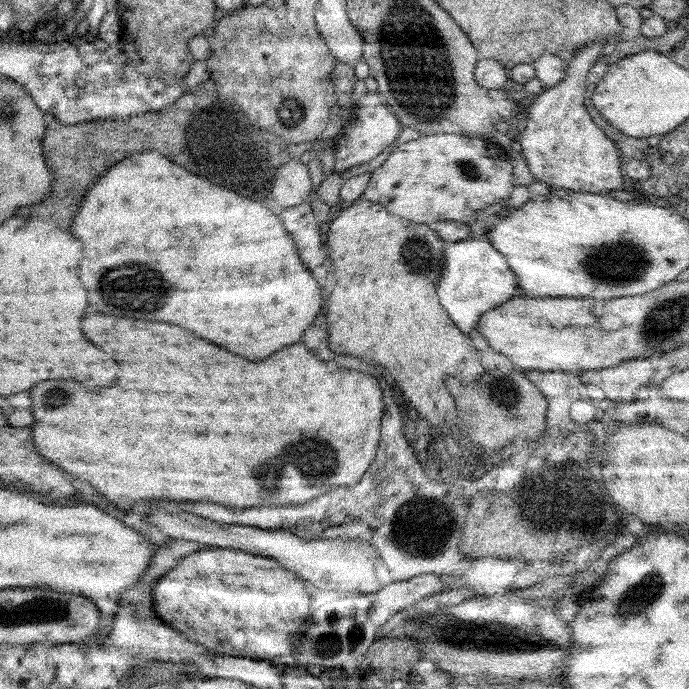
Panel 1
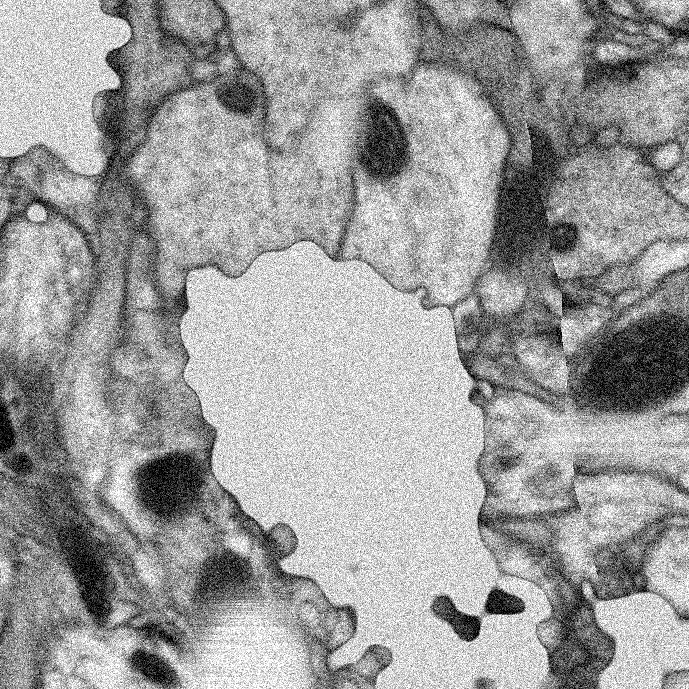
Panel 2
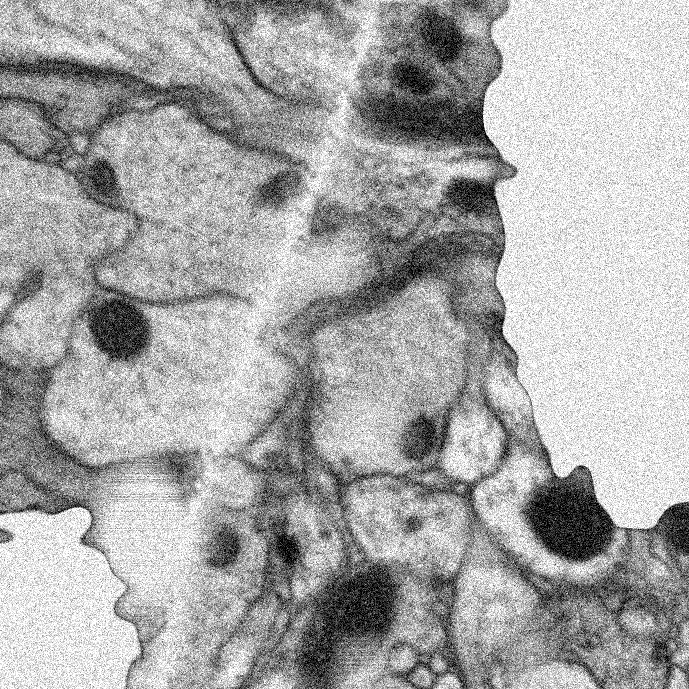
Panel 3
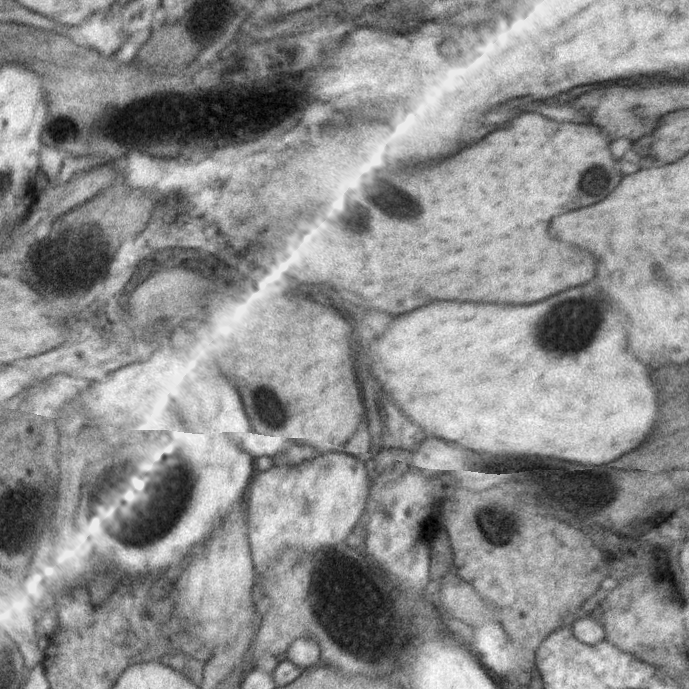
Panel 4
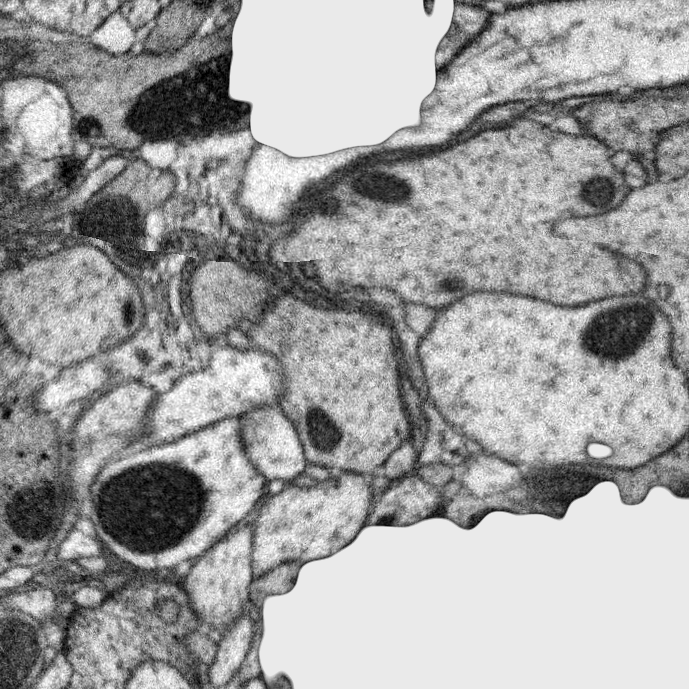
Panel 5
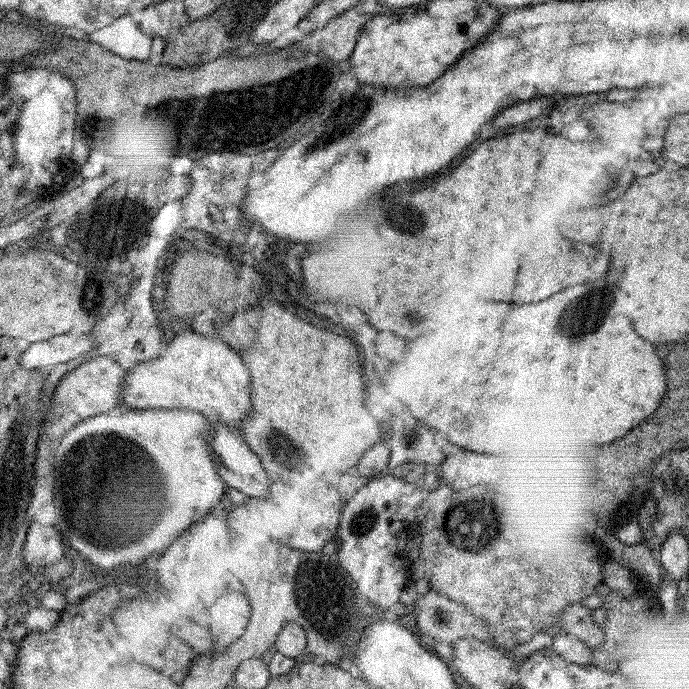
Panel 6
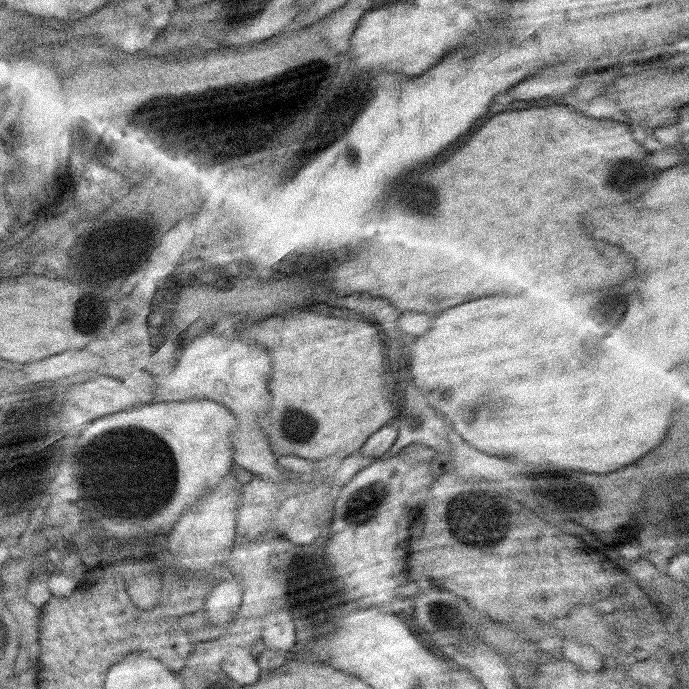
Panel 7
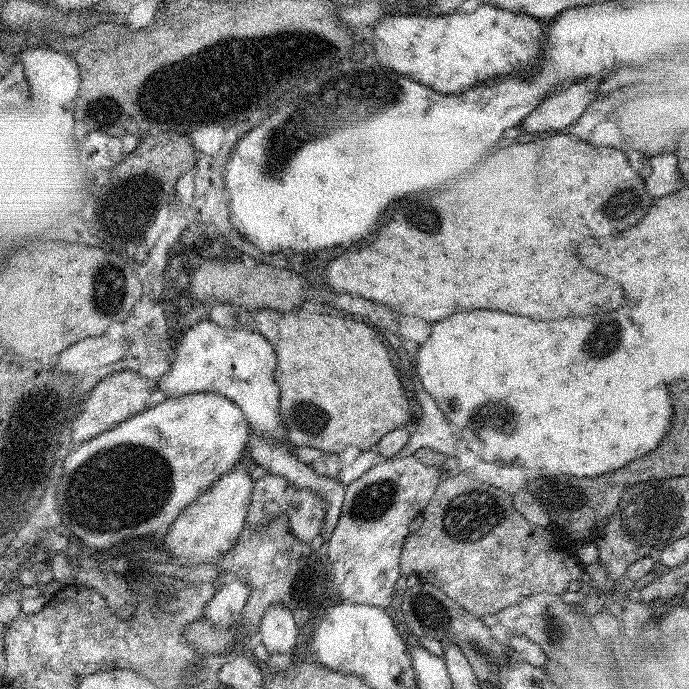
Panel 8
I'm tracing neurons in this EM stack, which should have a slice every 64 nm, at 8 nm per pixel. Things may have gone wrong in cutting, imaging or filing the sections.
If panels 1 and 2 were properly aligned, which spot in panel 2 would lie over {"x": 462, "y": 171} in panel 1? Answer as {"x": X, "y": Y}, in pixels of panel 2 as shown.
{"x": 536, "y": 472}

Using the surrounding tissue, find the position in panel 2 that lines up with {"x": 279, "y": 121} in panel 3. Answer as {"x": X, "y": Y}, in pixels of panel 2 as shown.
{"x": 120, "y": 269}

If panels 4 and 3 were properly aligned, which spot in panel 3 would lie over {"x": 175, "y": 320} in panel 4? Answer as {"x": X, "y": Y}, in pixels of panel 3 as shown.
{"x": 481, "y": 313}

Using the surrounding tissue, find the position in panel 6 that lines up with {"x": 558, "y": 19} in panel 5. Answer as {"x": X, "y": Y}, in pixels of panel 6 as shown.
{"x": 559, "y": 19}

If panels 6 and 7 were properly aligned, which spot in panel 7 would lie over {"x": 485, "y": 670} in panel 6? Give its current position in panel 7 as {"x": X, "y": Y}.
{"x": 489, "y": 668}

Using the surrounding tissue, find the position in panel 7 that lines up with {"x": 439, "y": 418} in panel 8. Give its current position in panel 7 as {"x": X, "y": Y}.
{"x": 431, "y": 408}

